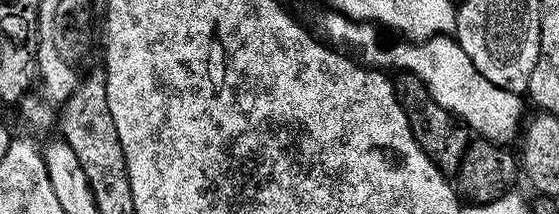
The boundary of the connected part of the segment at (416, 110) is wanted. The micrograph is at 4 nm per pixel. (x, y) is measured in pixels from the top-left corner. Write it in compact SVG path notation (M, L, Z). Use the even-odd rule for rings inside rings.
M399 72L395 76L394 86L396 88L396 100L402 105L412 135L426 153L426 157L430 157L430 161L440 171L456 173L460 169L460 163L463 161L470 144L469 128L457 119L451 111L442 109L442 105L438 105L438 101L434 101L434 97L429 93L428 86L414 73Z

